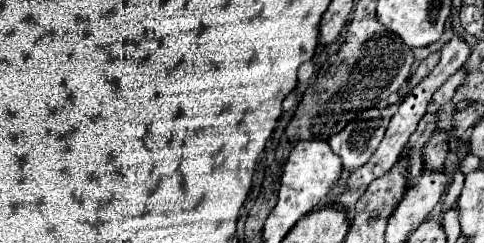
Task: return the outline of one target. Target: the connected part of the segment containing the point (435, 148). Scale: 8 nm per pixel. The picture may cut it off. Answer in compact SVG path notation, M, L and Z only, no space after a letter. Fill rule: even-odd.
M435 130L431 138L423 146L423 166L429 172L439 172L445 166L445 158L449 154L449 134L443 130Z

